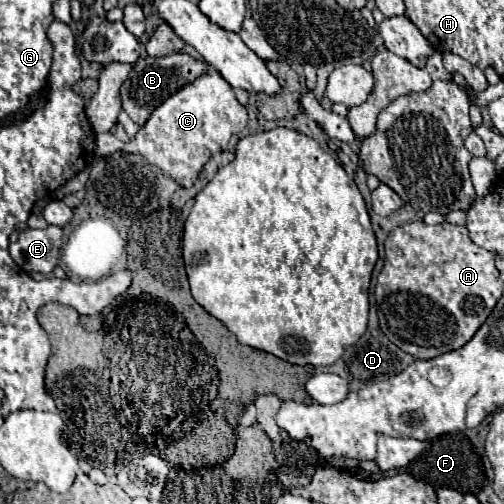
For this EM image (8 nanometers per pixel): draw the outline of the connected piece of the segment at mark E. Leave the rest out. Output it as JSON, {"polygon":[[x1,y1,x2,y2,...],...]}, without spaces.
{"polygon":[[48,225,46,229,24,229,18,239,10,243,10,255,16,265,20,265,26,273,50,273,58,263,58,251,62,245,62,229,56,225]]}

